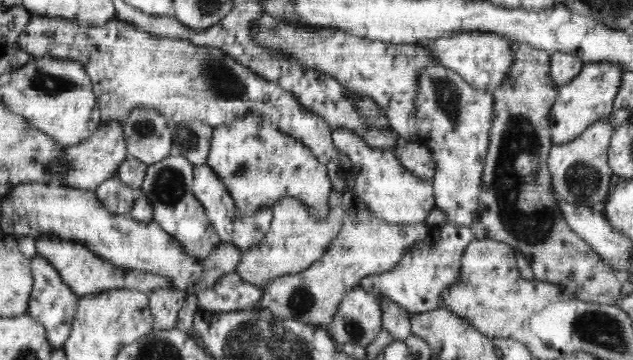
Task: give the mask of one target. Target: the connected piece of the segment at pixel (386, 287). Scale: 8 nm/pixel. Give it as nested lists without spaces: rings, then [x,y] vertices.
[[[448,222],[443,228],[430,227],[429,231],[430,235],[421,246],[415,246],[407,251],[396,269],[382,275],[370,275],[361,281],[361,286],[368,293],[376,297],[386,294],[386,297],[404,308],[410,317],[434,309],[446,309],[443,291],[454,285],[460,285],[464,251],[476,239],[471,228],[455,222]]]

